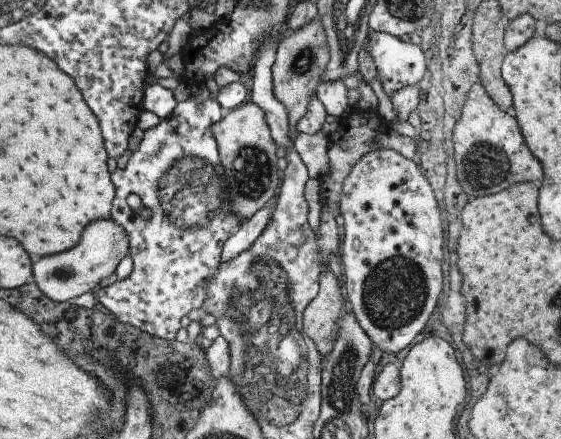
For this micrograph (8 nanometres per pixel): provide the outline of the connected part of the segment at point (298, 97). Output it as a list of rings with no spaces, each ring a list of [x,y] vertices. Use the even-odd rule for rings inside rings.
[[[317,17],[293,30],[292,34],[282,38],[275,46],[275,57],[271,66],[271,83],[274,96],[287,110],[291,141],[298,134],[294,125],[301,116],[304,116],[310,97],[315,94],[315,86],[325,71],[328,61],[329,48],[323,24]]]

